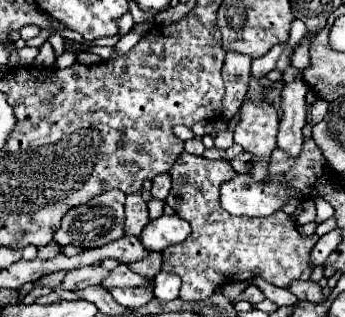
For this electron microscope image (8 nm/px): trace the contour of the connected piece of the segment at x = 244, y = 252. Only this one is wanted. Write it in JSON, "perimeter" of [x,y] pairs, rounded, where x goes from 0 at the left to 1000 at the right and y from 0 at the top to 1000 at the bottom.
{"perimeter":[[[530,476],[490,546],[501,590],[478,640],[554,710],[554,741],[530,767],[467,792],[472,855],[525,874],[525,943],[588,950],[646,899],[728,886],[739,874],[762,874],[803,905],[832,905],[849,880],[901,874],[907,836],[896,817],[925,754],[919,735],[872,741],[861,703],[820,666],[774,685],[681,685],[641,653],[635,584],[675,552],[664,508],[612,508]]]}

